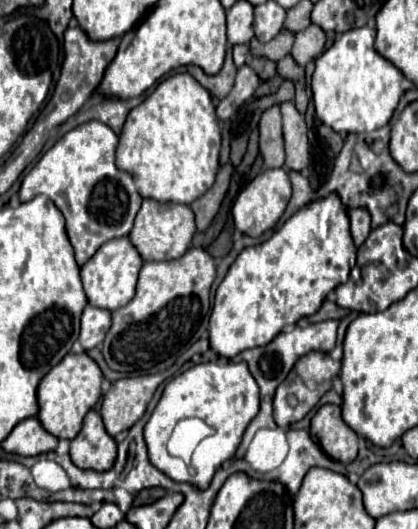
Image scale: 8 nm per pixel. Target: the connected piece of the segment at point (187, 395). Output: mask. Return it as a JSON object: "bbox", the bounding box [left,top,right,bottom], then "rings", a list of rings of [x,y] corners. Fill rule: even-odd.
{"bbox":[145,362,259,490],"rings":[[[207,362],[191,366],[165,386],[161,400],[145,424],[145,442],[149,448],[151,464],[177,482],[191,482],[201,490],[207,488],[215,470],[221,466],[221,462],[229,460],[235,454],[245,428],[257,416],[259,396],[259,386],[245,362]],[[193,416],[205,420],[211,428],[215,428],[215,434],[207,438],[207,458],[203,460],[203,472],[193,472],[185,466],[173,466],[173,456],[167,452],[167,440],[175,424],[183,418]]]}

